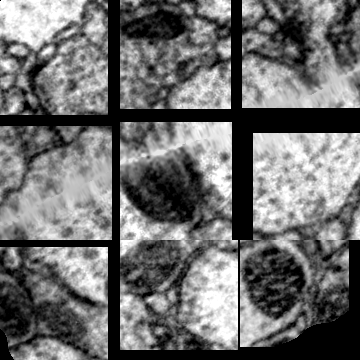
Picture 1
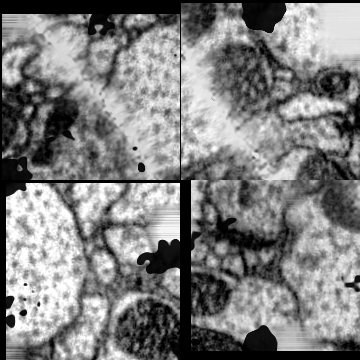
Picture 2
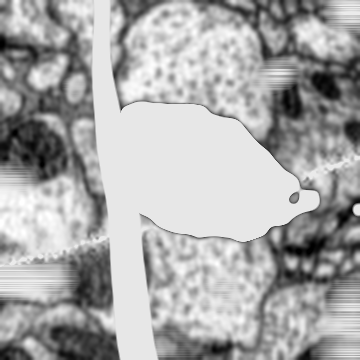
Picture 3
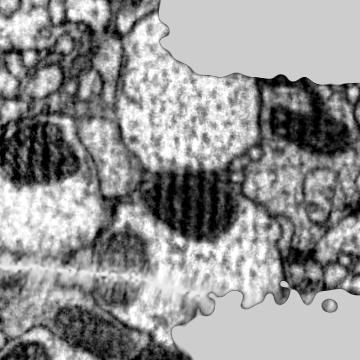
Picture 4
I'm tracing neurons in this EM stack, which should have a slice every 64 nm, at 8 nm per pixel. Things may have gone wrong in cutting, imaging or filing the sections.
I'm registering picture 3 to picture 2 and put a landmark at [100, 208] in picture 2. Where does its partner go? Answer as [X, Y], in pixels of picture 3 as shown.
[79, 31]

